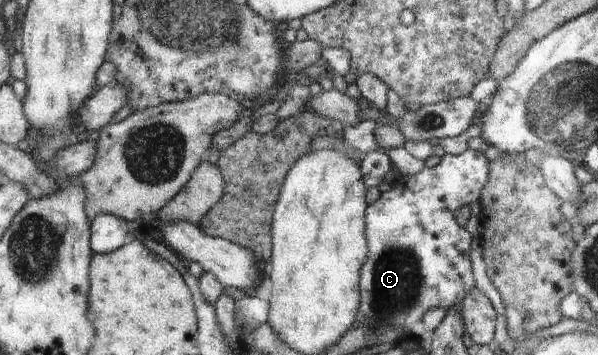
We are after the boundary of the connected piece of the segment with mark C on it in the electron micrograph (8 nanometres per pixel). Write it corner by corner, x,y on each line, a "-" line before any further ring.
466,149
460,154
446,154
441,157
440,163
433,168
423,167
421,172
413,175
399,175
399,177
392,183
392,188
383,192
374,202
368,205
365,212
365,234
368,246
368,258
364,262
360,273
360,304
355,316
357,322
367,326
372,326
374,330
388,330
388,328
396,328
402,330
404,335
411,335
410,328
412,324
416,324
418,320
426,314
426,311
432,308
446,308
450,309
456,304
460,304
463,298
475,287
474,276
472,275
472,264
470,262
470,248
472,248
472,237
470,233
461,227
454,218
456,209
464,205
474,204
480,201
480,196
484,185
486,184
489,176
488,170
489,160
484,157
481,151

